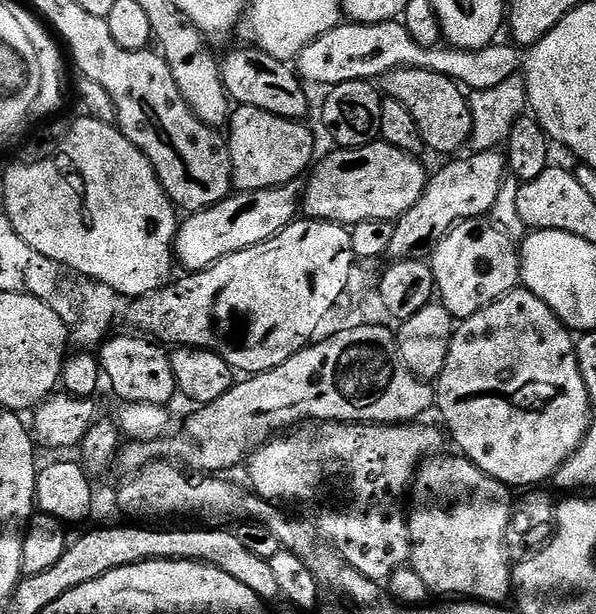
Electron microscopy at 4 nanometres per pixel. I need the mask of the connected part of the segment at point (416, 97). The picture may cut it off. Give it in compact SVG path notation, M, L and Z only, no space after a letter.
M398 67L382 76L381 91L386 98L401 101L401 105L409 109L409 114L413 121L417 121L419 131L423 134L423 145L428 152L436 151L439 155L447 155L443 157L451 157L470 144L471 101L455 80L429 69Z

